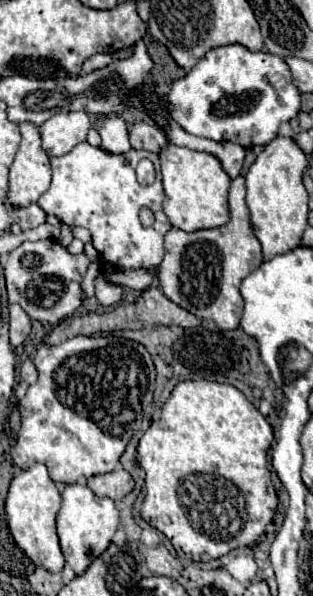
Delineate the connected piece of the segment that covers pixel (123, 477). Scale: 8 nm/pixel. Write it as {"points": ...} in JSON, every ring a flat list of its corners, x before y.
{"points":[[117,468,113,472,97,474,97,476,87,478,87,486,97,496,109,496,111,500,121,500,121,498,125,498,133,490,135,480,133,480,133,476,127,470]]}

